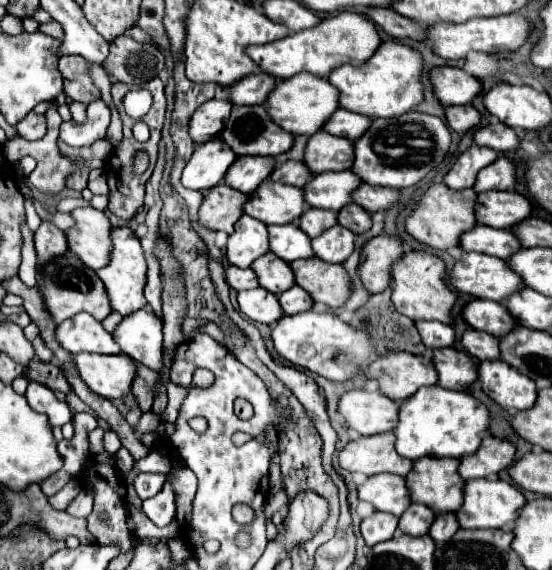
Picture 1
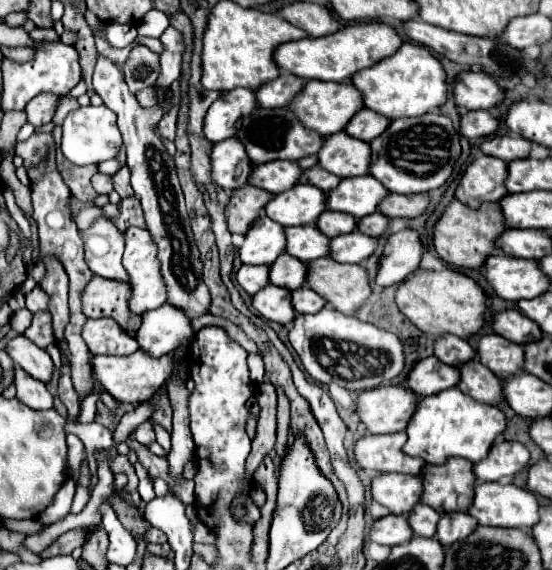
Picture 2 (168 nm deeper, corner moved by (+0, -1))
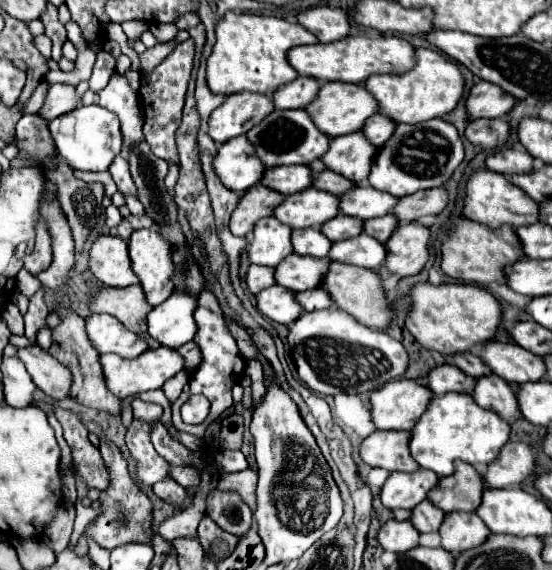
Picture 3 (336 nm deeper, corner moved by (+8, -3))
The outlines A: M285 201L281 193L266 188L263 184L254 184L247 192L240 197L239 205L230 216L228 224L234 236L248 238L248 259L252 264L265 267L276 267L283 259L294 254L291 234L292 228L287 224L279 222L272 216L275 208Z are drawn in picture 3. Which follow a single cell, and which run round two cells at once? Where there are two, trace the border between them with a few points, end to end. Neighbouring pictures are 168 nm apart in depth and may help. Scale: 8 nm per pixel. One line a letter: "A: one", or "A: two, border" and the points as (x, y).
A: two, border (271, 216), (262, 217), (253, 226), (247, 237)

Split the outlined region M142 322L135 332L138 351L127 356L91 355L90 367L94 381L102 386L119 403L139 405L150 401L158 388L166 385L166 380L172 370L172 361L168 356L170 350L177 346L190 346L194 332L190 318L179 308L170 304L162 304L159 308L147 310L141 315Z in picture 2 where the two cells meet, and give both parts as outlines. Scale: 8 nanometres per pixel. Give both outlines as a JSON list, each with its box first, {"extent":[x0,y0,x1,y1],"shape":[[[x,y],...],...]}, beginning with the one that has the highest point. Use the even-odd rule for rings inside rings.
[{"extent":[135,304,194,358],"shape":[[[162,304],[141,315],[142,322],[135,332],[138,351],[149,357],[161,358],[177,346],[190,346],[194,332],[190,318],[179,308]]]},{"extent":[90,351,172,405],"shape":[[[141,351],[132,352],[127,356],[91,355],[90,367],[94,381],[102,386],[102,391],[107,391],[119,403],[139,405],[150,401],[158,388],[166,385],[166,380],[172,370],[172,361],[168,354],[161,358],[149,357]]]}]

